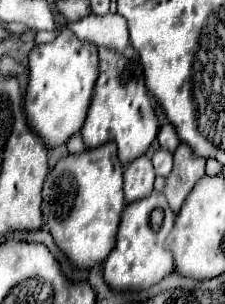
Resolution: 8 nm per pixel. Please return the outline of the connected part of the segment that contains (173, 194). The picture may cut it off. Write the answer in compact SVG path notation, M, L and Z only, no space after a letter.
M180 143L174 151L174 169L168 175L164 189L166 201L174 213L180 211L190 189L200 177L204 177L204 159L194 157L190 147L186 143Z

